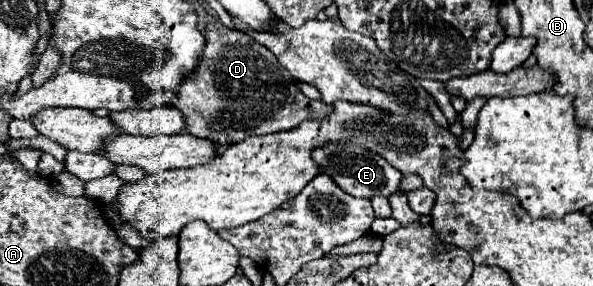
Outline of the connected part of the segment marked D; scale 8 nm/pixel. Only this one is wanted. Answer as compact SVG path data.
M219 20L205 26L205 48L201 50L197 64L199 66L189 72L187 78L177 86L175 98L171 102L171 106L181 110L185 118L185 132L195 138L205 138L219 146L235 144L247 136L291 130L307 118L325 118L331 112L331 106L327 106L325 102L309 100L299 90L297 80L279 64L279 60L265 46L261 46L255 38L237 28L227 28Z

